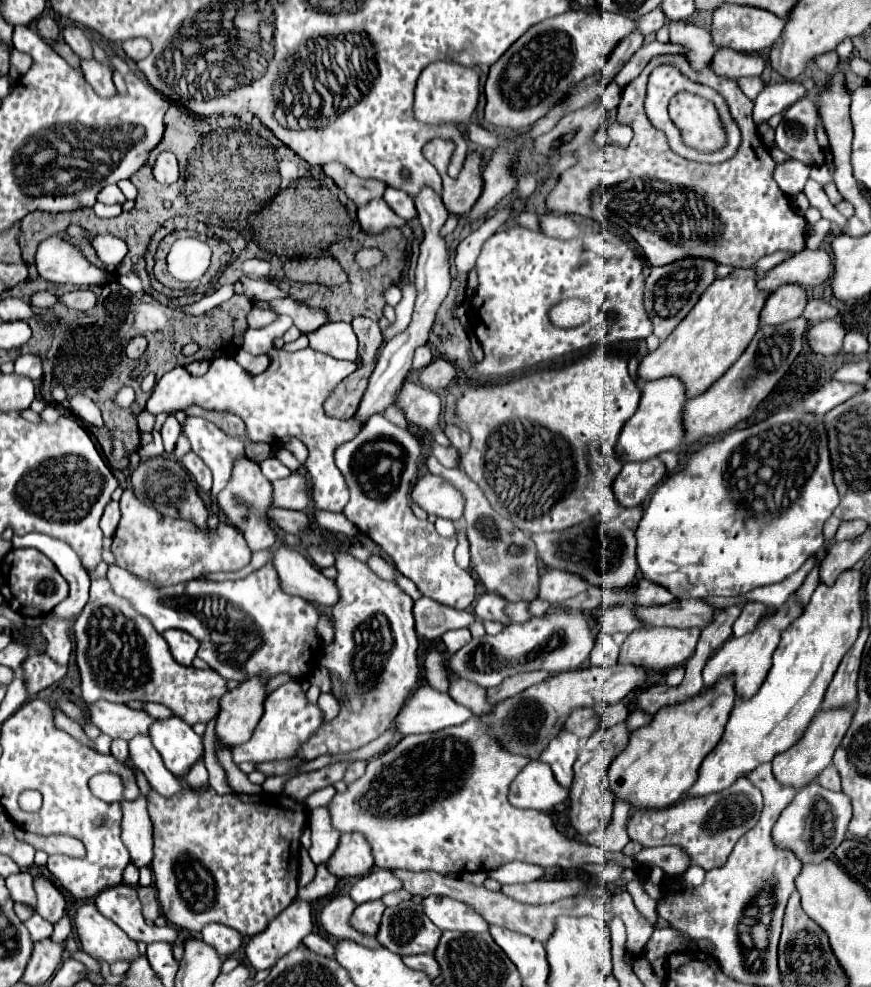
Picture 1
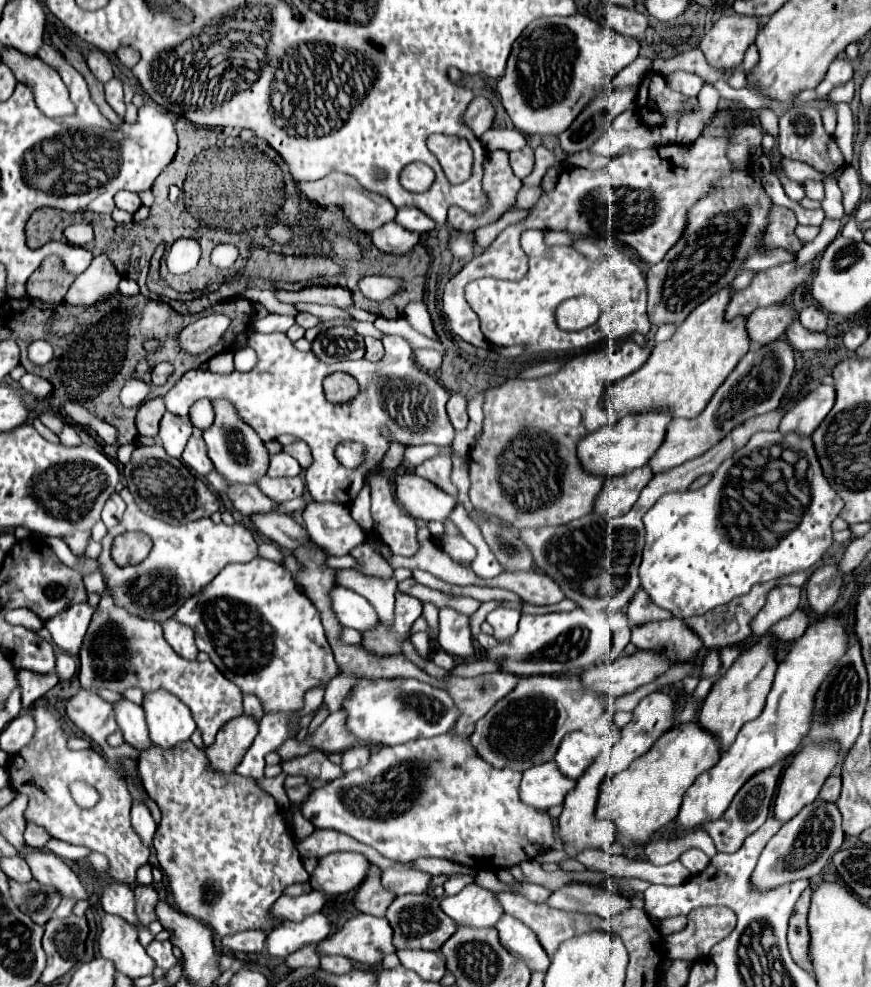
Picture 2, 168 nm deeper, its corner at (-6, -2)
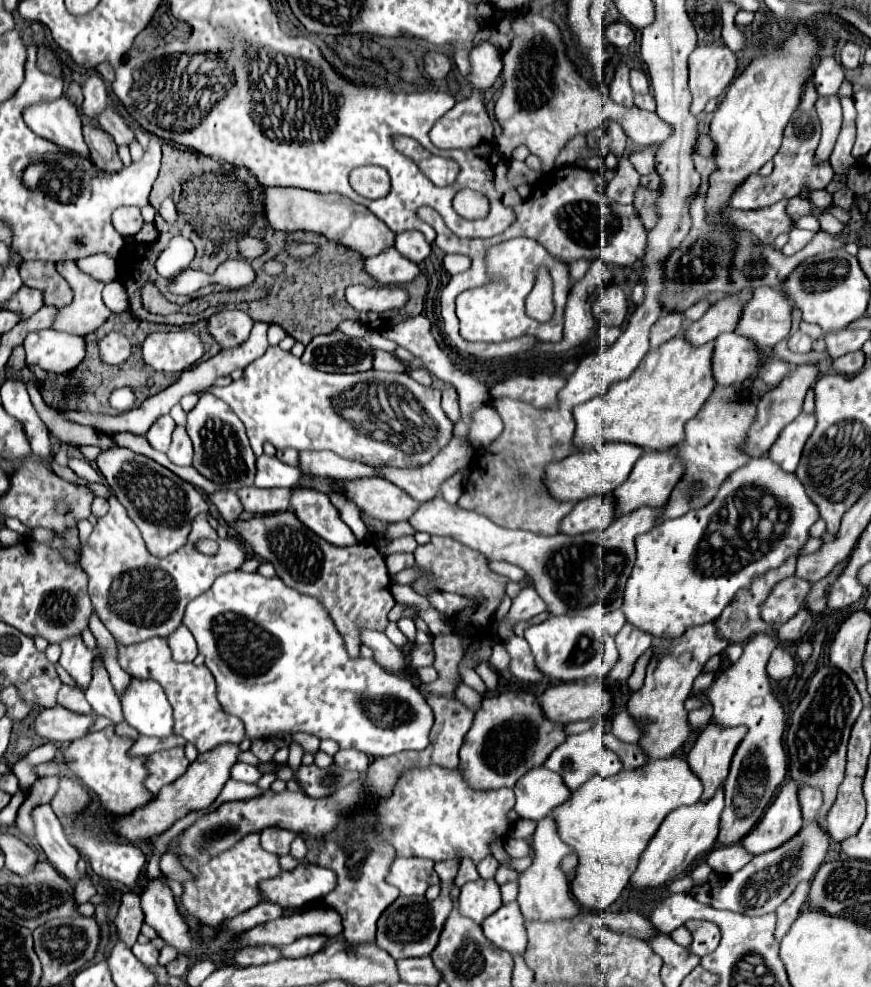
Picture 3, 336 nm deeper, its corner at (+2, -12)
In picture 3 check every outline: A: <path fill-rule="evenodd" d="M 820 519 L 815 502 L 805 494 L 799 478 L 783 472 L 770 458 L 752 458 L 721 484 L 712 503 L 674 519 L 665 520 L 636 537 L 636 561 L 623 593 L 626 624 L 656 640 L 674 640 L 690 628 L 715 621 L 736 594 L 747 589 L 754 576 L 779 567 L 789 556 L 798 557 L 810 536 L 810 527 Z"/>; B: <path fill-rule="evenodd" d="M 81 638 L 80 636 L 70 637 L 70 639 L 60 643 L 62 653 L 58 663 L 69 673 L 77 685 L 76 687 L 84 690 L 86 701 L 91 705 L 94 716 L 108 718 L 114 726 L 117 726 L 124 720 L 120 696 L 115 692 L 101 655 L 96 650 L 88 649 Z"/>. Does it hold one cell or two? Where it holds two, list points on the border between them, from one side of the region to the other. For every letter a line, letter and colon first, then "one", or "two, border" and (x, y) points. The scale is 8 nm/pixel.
A: one
B: two, border (97, 653), (92, 658), (91, 677), (88, 687), (84, 690)

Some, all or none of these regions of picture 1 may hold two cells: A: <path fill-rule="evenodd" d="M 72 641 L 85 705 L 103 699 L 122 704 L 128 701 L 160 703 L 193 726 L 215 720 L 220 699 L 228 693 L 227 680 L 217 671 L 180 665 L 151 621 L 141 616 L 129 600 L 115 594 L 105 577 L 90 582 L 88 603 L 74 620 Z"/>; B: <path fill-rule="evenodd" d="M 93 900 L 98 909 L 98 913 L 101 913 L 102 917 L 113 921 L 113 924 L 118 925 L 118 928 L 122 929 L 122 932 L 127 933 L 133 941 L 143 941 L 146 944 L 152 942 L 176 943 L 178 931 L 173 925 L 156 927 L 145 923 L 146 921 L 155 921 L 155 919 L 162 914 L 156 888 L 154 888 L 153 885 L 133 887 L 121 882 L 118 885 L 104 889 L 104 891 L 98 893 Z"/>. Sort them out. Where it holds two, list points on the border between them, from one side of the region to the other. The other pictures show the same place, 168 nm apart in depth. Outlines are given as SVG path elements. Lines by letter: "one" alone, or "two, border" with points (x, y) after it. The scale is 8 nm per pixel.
A: one
B: two, border (136, 887), (136, 893), (141, 905), (141, 913), (146, 920)

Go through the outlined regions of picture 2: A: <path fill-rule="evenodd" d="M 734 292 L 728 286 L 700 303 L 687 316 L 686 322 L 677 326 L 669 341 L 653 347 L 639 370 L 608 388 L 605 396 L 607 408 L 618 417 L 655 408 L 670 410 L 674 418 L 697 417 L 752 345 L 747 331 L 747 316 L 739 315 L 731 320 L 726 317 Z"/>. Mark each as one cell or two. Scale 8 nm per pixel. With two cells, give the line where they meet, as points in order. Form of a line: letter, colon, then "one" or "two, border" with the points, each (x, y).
A: one

